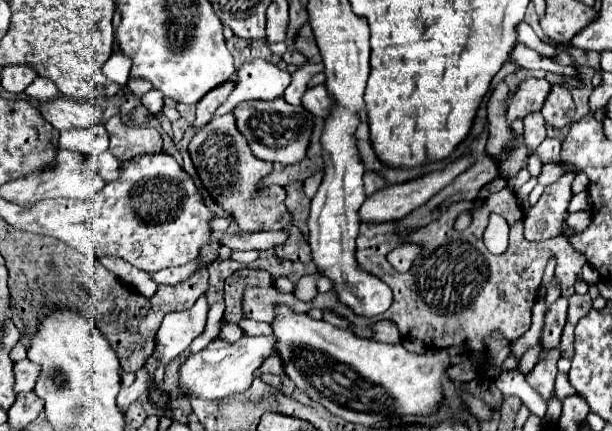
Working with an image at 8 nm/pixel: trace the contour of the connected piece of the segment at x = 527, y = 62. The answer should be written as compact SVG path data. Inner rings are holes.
M516 43L512 53L510 53L510 61L518 63L520 67L524 69L544 69L544 71L554 71L554 73L562 73L562 75L576 75L574 67L562 67L562 65L556 65L552 63L548 57L528 49L526 45L522 43Z

